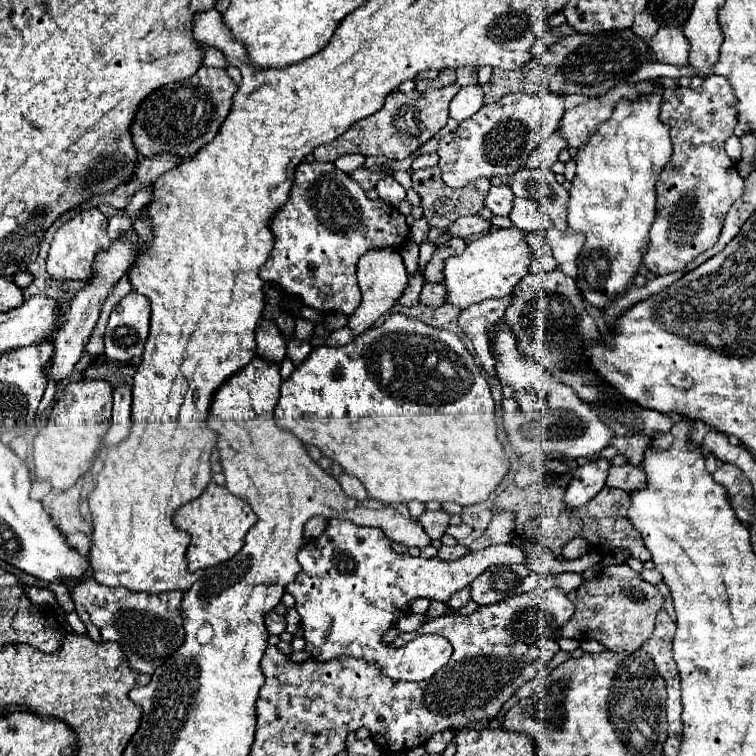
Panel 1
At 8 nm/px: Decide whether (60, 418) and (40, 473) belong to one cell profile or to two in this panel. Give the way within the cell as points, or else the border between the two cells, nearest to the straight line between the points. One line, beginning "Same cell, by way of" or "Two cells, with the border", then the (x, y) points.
Same cell, by way of (59, 428)

